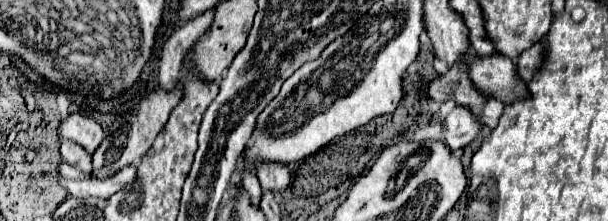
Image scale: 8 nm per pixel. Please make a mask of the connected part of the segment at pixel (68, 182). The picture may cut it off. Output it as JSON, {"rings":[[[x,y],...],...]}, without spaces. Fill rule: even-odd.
{"rings":[[[61,163],[59,181],[73,197],[111,197],[113,193],[117,193],[119,189],[123,189],[131,181],[135,181],[135,165],[129,165],[129,167],[121,169],[119,173],[101,181],[101,179],[81,173],[79,169],[75,169],[67,163]]]}

